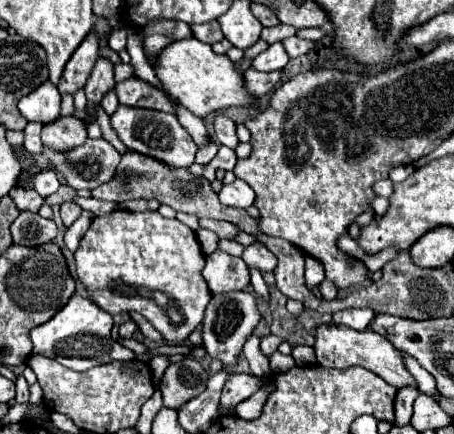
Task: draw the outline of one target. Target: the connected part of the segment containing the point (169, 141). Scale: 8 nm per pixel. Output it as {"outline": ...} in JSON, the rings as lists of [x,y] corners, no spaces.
{"outline":[[[122,105],[110,119],[112,127],[116,129],[120,141],[134,153],[152,157],[170,169],[184,169],[194,163],[194,155],[198,147],[194,145],[192,137],[184,131],[184,127],[178,123],[174,113],[162,113],[162,111],[146,111],[146,109],[124,109]]]}

